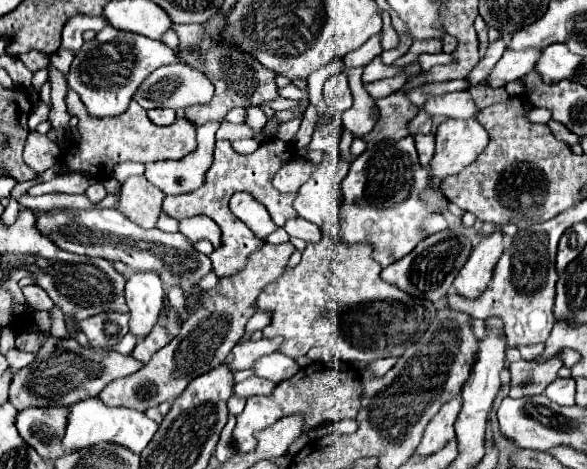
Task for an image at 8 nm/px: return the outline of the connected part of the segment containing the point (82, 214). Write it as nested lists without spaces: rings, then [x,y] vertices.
[[[94,208],[94,210],[50,210],[50,212],[36,212],[36,218],[38,218],[38,228],[44,234],[48,234],[54,242],[58,242],[58,246],[62,250],[86,254],[86,256],[102,256],[112,262],[122,260],[132,270],[154,270],[162,276],[162,282],[166,288],[180,286],[182,290],[190,290],[206,274],[212,272],[212,260],[206,254],[196,252],[192,242],[184,234],[180,234],[180,232],[170,234],[170,232],[162,232],[158,228],[146,230],[146,228],[138,226],[136,222],[130,222],[130,218],[124,218],[124,214],[118,208],[110,208],[110,210],[100,210],[100,208]]]

